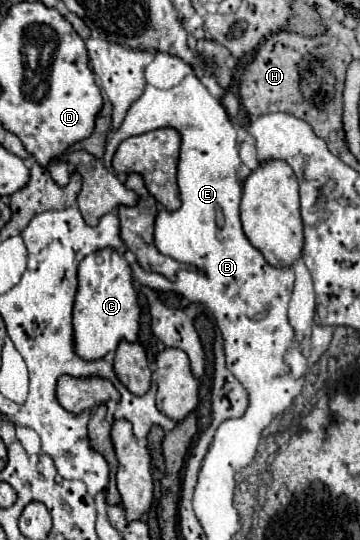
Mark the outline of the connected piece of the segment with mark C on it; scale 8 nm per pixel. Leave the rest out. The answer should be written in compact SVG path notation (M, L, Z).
M101 249L85 257L79 265L79 291L73 309L75 349L79 357L101 359L117 349L121 339L137 341L139 303L133 287L133 273L125 257L113 249Z

